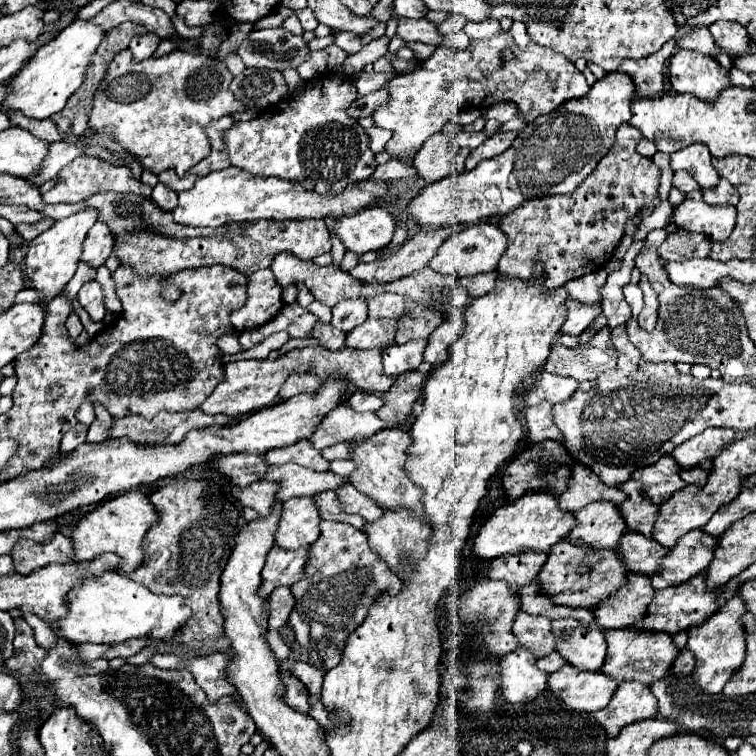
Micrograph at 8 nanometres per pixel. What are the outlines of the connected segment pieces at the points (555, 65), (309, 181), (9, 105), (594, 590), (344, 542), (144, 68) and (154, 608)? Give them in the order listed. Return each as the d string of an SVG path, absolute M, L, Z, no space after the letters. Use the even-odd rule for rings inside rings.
M503 31L491 39L471 39L467 49L449 49L439 45L435 53L425 59L415 71L395 75L385 89L389 89L391 101L383 111L377 109L373 119L379 127L391 129L393 137L385 145L385 149L399 157L407 151L419 151L427 137L441 131L447 119L453 113L467 113L467 109L481 109L493 95L494 103L488 107L505 101L517 105L519 115L531 123L539 115L547 115L567 99L575 99L587 94L590 87L583 73L567 61L561 53L541 45L527 45L519 49L513 37ZM505 51L511 51L513 57L505 59Z
M323 73L311 81L305 81L297 93L281 99L273 109L267 109L263 115L251 121L235 121L231 129L223 133L223 143L227 145L231 165L245 169L251 175L279 177L301 183L307 191L313 193L341 193L351 183L369 179L377 167L375 155L369 149L369 137L365 129L357 123L357 119L351 119L347 115L347 109L357 97L357 87L347 77L331 79Z
M75 21L71 27L65 27L63 33L37 49L27 65L9 81L9 97L1 101L1 111L19 111L25 117L39 121L59 113L67 99L81 87L87 63L105 35L105 31L101 31L97 25L89 25L89 21Z
M563 539L549 551L547 563L539 573L539 593L549 597L553 605L595 609L599 601L607 599L625 585L625 575L627 569L613 549L587 549L571 545Z
M321 521L319 531L319 539L309 547L305 577L291 587L291 593L295 597L295 609L311 627L311 637L319 639L327 635L343 647L345 637L367 617L375 597L381 591L399 593L403 581L375 551L369 549L363 531L335 521ZM329 579L331 583L327 583Z
M123 49L111 59L107 75L95 91L87 125L93 131L113 127L113 139L151 173L159 175L173 167L183 177L209 153L205 125L245 109L229 91L231 79L223 61L205 55L177 49L163 57L135 61L131 49Z
M107 571L99 577L83 579L67 593L67 615L51 623L51 629L67 639L69 643L123 643L135 637L151 637L155 639L171 639L177 629L191 617L191 609L183 605L183 597L179 595L155 595L145 585Z

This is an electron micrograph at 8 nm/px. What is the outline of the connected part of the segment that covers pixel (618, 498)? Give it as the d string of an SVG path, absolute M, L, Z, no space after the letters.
M577 463L571 471L571 479L567 483L565 493L559 497L559 509L563 513L577 513L587 503L593 501L611 501L615 505L623 503L625 493L619 487L607 487L587 469L587 465Z

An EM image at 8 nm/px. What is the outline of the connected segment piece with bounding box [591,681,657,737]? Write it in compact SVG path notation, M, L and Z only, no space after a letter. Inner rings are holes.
M623 681L613 693L609 705L591 717L603 727L607 737L617 737L619 731L635 721L651 719L657 715L657 701L651 689L639 681Z

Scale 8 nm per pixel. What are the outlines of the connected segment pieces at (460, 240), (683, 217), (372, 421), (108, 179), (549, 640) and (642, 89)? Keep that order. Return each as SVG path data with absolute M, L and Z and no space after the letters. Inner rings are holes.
M475 223L461 233L449 237L439 249L437 255L429 261L429 267L437 273L449 275L453 279L461 277L475 277L481 273L491 273L497 269L499 257L503 255L503 249L507 249L507 235L497 225L491 223Z
M685 199L675 207L671 223L685 231L695 231L707 235L711 241L725 241L737 219L737 209L733 205L707 205L705 201Z
M341 403L323 417L319 427L309 437L309 443L315 449L323 449L351 439L363 441L383 427L389 427L389 425L381 421L375 413L357 413L347 403Z
M77 157L71 165L67 165L59 173L57 179L59 181L55 183L55 187L43 195L43 201L47 201L47 203L79 203L79 201L83 201L83 199L87 199L95 193L101 193L101 191L135 193L135 195L143 195L143 197L151 195L151 187L143 185L141 181L131 179L129 169L115 167L115 165L111 165L107 161L101 161L101 159L95 159L95 157Z
M519 611L513 623L513 635L519 645L531 651L537 659L555 651L555 637L551 633L551 619Z
M667 49L663 53L655 53L651 57L645 57L643 61L623 61L619 71L631 75L635 83L635 93L639 97L657 97L665 93L663 85L663 69L667 57Z

